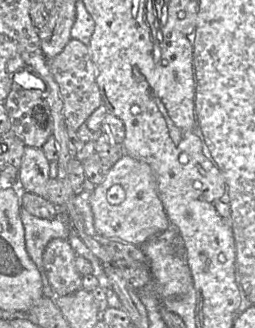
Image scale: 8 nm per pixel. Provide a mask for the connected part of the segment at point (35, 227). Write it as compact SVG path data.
M22 206L20 217L24 226L26 250L41 274L43 294L54 297L45 273L42 256L46 245L52 239L68 239L71 232L68 217L64 213L63 207L57 207L57 215L53 219L40 219L31 215Z

